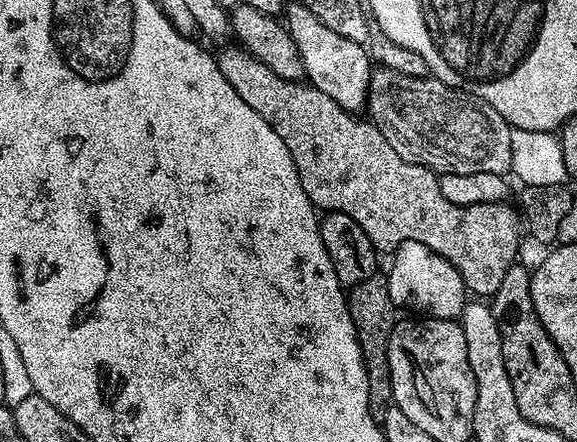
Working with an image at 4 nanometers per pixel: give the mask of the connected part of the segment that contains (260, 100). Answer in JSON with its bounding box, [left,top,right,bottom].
[219,47,522,297]

